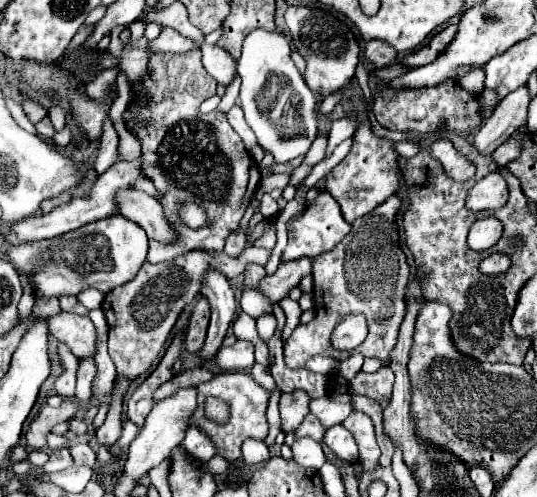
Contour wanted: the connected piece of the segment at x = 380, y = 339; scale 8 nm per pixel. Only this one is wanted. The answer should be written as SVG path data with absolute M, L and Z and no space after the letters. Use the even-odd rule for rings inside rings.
M393 194L377 210L365 214L363 218L357 218L353 222L351 232L331 252L317 256L317 264L313 266L313 270L315 270L315 296L313 296L315 318L305 326L297 326L293 330L293 334L289 336L289 340L283 342L283 354L285 354L287 368L303 368L317 354L331 356L335 360L345 360L353 352L359 352L365 358L377 358L381 362L389 362L389 352L397 344L399 326L405 318L405 300L403 298L405 298L405 286L407 286L407 278L409 278L409 266L407 266L405 254L399 246L399 232L397 232L397 224L395 224L395 214L397 214L399 206L401 206L401 200ZM351 312L361 312L367 318L369 334L363 340L363 344L357 346L353 352L341 352L331 346L331 332Z

